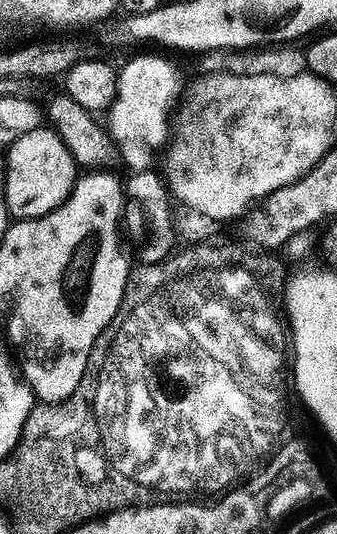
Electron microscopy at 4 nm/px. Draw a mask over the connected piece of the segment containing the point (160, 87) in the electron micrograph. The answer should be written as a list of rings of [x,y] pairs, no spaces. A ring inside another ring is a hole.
[[[139,55],[117,71],[115,100],[109,108],[111,123],[109,132],[112,139],[136,139],[139,143],[155,143],[169,131],[167,110],[179,89],[179,71],[167,59],[159,55]]]

